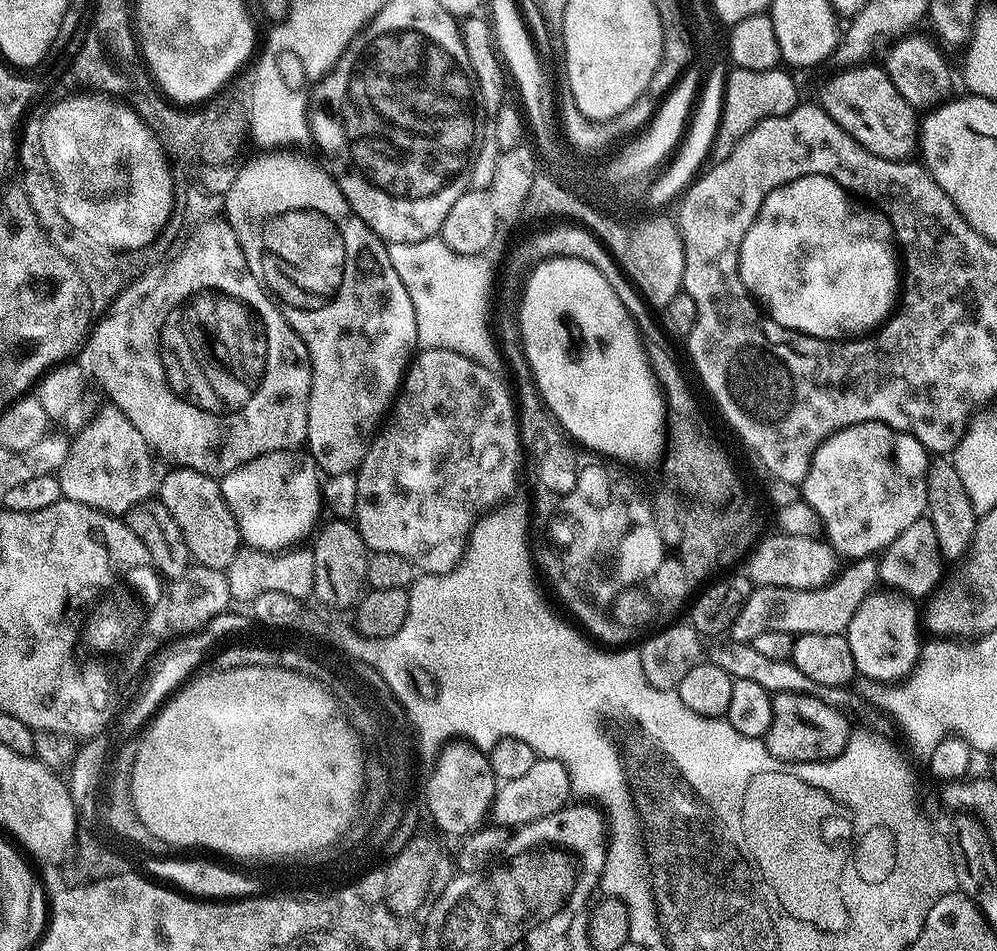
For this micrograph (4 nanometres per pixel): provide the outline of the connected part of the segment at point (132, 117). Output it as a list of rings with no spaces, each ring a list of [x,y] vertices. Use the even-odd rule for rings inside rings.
[[[117,97],[114,102],[102,102],[102,98],[74,98],[74,100],[68,100],[60,106],[56,106],[46,122],[44,122],[44,132],[50,134],[54,138],[54,168],[60,170],[54,179],[55,183],[62,183],[62,191],[64,192],[64,215],[70,222],[74,220],[78,224],[80,230],[90,230],[94,232],[95,236],[101,238],[103,242],[108,246],[119,246],[121,249],[134,250],[136,248],[142,248],[146,245],[148,247],[153,245],[160,233],[165,231],[165,228],[174,206],[174,184],[172,182],[172,174],[170,172],[170,165],[168,156],[161,146],[160,140],[152,133],[150,128],[139,117],[137,112],[132,109],[129,103],[126,103],[121,97]]]

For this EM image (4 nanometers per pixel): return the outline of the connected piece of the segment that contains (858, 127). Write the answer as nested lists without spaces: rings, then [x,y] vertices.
[[[865,62],[859,66],[848,66],[840,70],[837,76],[829,78],[828,85],[820,92],[818,103],[826,110],[826,114],[830,114],[830,118],[834,118],[834,122],[838,122],[838,126],[842,126],[842,130],[846,130],[846,134],[850,134],[850,138],[866,146],[870,154],[887,160],[908,160],[915,157],[918,152],[920,120],[917,109],[912,108],[910,102],[902,98],[902,94],[898,94],[898,86],[894,86],[894,82],[883,67],[876,65],[875,68],[874,65],[875,63]]]

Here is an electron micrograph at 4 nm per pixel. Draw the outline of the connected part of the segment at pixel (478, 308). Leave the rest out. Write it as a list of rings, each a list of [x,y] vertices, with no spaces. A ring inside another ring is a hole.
[[[439,238],[420,240],[417,244],[388,244],[388,253],[390,262],[394,262],[394,270],[398,270],[398,278],[402,278],[402,286],[406,286],[406,294],[410,294],[410,302],[414,302],[419,343],[424,348],[452,350],[483,368],[495,369],[496,363],[502,360],[502,353],[497,338],[495,340],[488,329],[488,299],[491,296],[493,299],[494,282],[492,286],[492,268],[484,261],[485,257],[455,252]]]

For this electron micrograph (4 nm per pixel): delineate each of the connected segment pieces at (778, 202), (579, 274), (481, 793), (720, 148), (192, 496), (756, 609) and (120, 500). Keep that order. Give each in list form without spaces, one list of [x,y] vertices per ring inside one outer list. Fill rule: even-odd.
[[[803,176],[789,184],[778,186],[770,194],[766,194],[766,202],[762,202],[750,230],[746,230],[746,234],[742,238],[740,280],[748,295],[760,305],[768,319],[778,322],[778,326],[786,326],[790,330],[814,338],[843,342],[849,338],[859,338],[871,333],[887,321],[890,313],[898,304],[898,293],[902,288],[902,264],[898,259],[898,245],[892,234],[892,223],[881,212],[876,211],[867,203],[853,198],[843,186],[828,176]]]
[[[553,256],[546,260],[541,260],[527,273],[527,284],[524,285],[524,292],[520,304],[520,340],[524,347],[524,358],[532,370],[532,377],[536,380],[536,385],[540,391],[540,396],[548,408],[551,415],[560,428],[566,426],[570,434],[581,436],[586,441],[585,449],[593,453],[601,452],[609,461],[621,460],[624,464],[633,464],[636,468],[648,468],[651,464],[661,463],[666,452],[666,433],[668,430],[668,407],[665,404],[665,392],[660,387],[656,379],[652,364],[648,360],[648,352],[645,348],[645,339],[636,329],[636,324],[632,321],[632,315],[622,306],[622,298],[614,294],[610,282],[590,266],[590,262],[582,262],[578,258],[566,258],[565,256]]]
[[[456,738],[451,742],[445,743],[439,749],[440,757],[436,760],[436,765],[432,768],[432,773],[428,776],[428,785],[424,788],[424,800],[428,803],[428,812],[432,815],[432,820],[444,832],[450,832],[459,837],[467,835],[473,831],[487,815],[491,807],[491,800],[496,796],[498,781],[496,775],[490,770],[490,762],[487,755],[471,742]]]
[[[733,67],[727,73],[725,82],[724,101],[720,107],[720,121],[718,130],[714,134],[710,160],[712,164],[723,162],[729,156],[730,150],[738,146],[738,142],[758,122],[762,122],[771,116],[785,116],[794,110],[801,99],[800,92],[796,89],[796,80],[791,76],[791,71],[783,67],[771,68],[770,70],[746,70],[745,68]]]
[[[173,467],[166,474],[166,478],[158,482],[158,503],[170,510],[170,518],[174,518],[182,542],[186,542],[189,557],[199,567],[222,570],[242,546],[235,520],[229,514],[219,483],[213,477],[198,470]]]
[[[865,558],[851,561],[844,572],[831,583],[814,590],[794,590],[793,588],[775,588],[769,584],[753,587],[746,606],[740,611],[739,623],[744,624],[748,634],[757,636],[766,630],[782,630],[793,634],[844,634],[850,626],[850,618],[854,618],[854,610],[862,606],[862,602],[869,596],[878,584],[878,564],[875,559]]]
[[[108,402],[76,437],[71,437],[68,456],[58,473],[60,494],[65,500],[82,502],[102,512],[122,514],[133,504],[147,501],[151,492],[153,495],[153,467],[154,456],[148,443],[130,426],[126,414]]]

